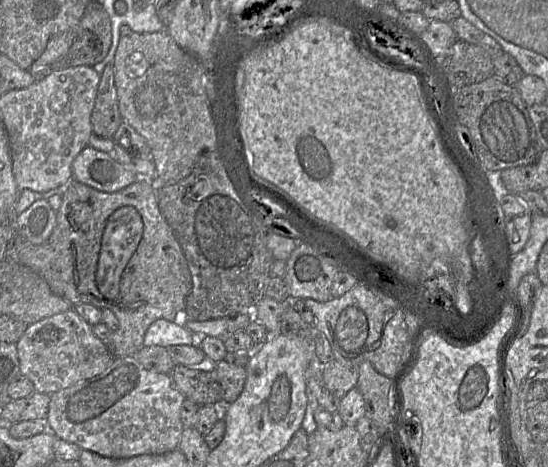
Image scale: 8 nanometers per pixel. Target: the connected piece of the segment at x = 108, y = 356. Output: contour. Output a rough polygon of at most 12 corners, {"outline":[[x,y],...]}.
{"outline":[[73,308],[29,325],[20,373],[49,395],[101,374],[109,346]]}

